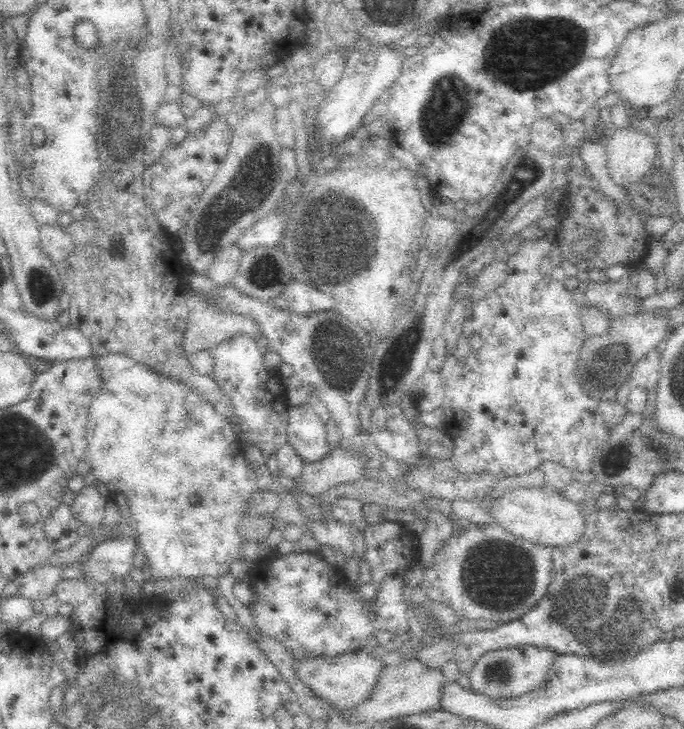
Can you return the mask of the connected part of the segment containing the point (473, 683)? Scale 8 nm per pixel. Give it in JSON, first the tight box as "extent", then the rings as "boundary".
{"extent":[463,646,556,699],"boundary":[[[535,646],[522,649],[498,649],[485,652],[474,664],[473,668],[463,676],[463,680],[478,694],[489,699],[509,699],[526,695],[530,690],[538,688],[546,679],[552,660],[556,653]]]}

